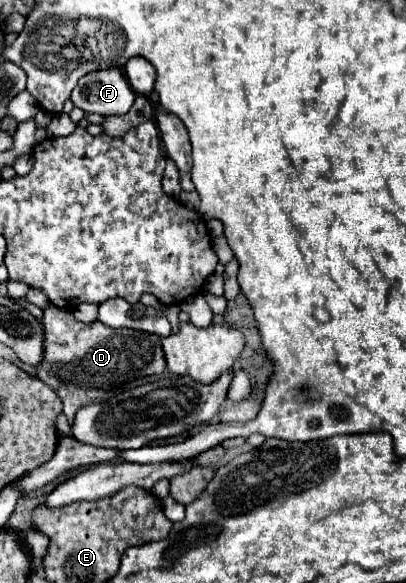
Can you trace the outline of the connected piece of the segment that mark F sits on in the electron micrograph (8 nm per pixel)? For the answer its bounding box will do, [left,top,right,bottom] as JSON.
[71,68,135,116]

